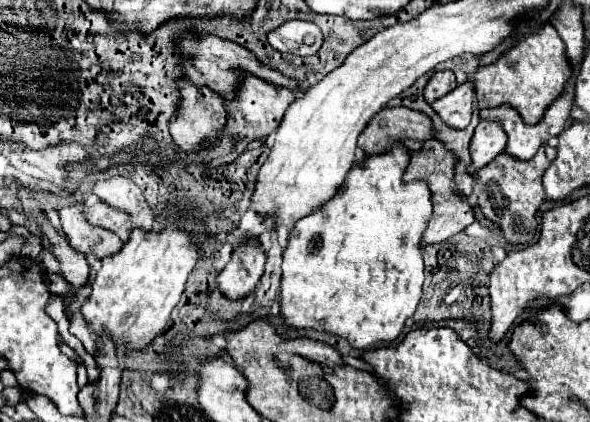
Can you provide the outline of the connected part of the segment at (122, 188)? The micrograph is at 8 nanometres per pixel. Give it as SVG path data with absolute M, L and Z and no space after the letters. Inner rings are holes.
M111 176L109 180L97 182L93 192L97 194L99 200L107 202L111 208L129 214L129 226L127 226L129 230L139 228L139 230L151 232L155 216L145 206L143 192L133 180L125 176Z

